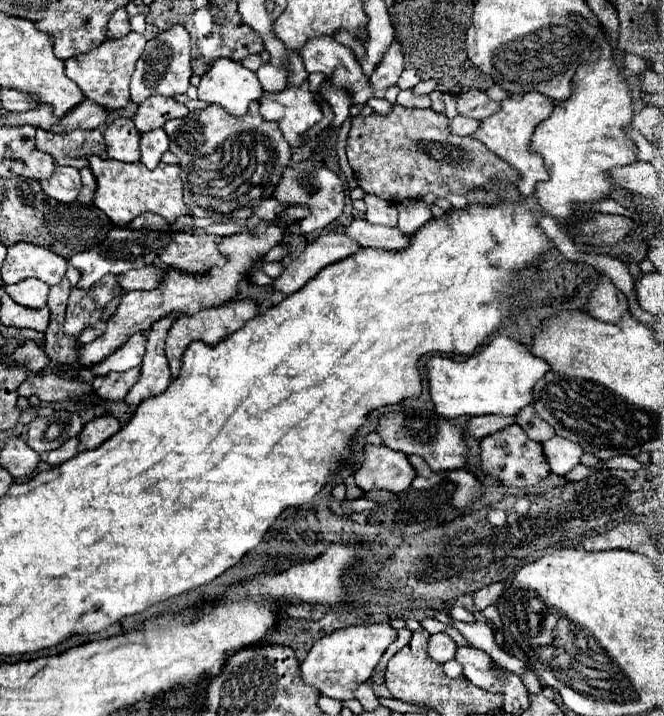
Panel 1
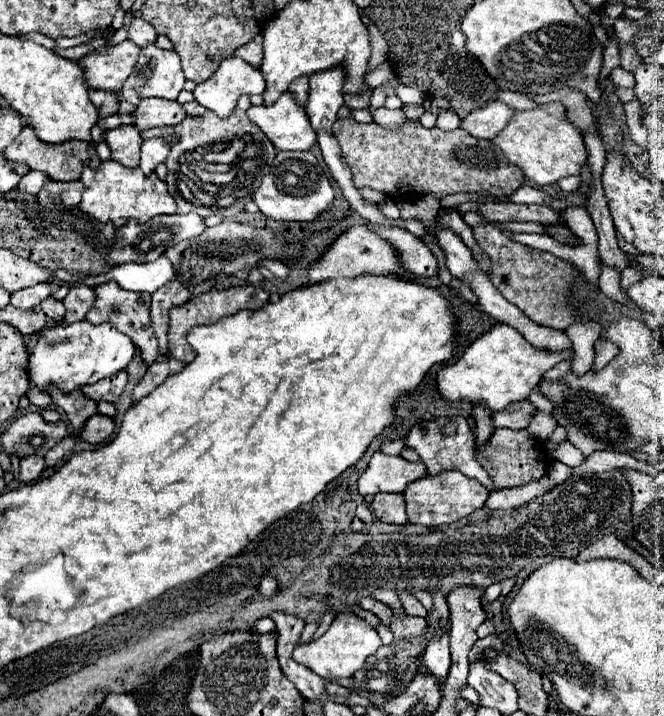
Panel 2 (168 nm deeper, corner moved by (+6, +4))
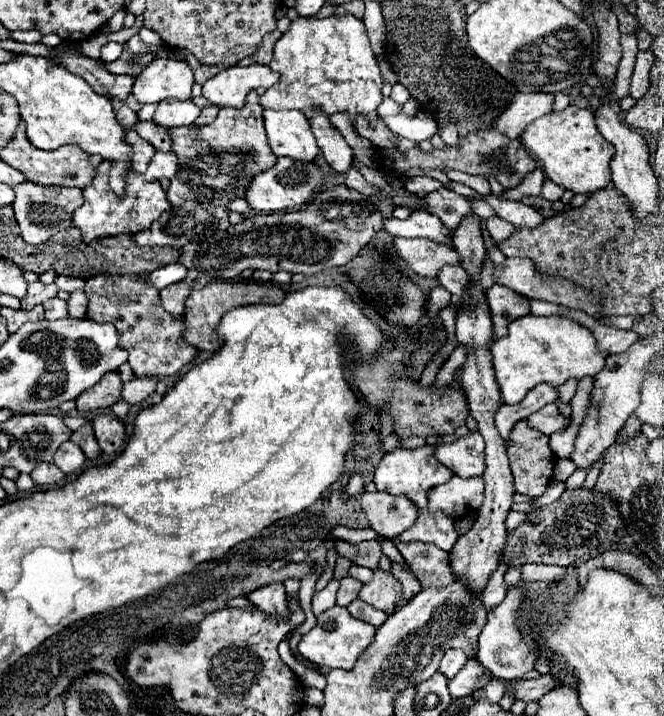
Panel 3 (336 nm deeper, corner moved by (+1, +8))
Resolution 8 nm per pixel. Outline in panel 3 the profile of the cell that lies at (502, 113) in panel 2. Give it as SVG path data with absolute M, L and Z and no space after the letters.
M541 92L517 94L509 102L509 108L505 108L501 116L497 116L497 124L493 124L493 130L501 132L503 136L517 138L525 128L525 124L547 114L551 110L551 104L553 104L553 94L541 94Z

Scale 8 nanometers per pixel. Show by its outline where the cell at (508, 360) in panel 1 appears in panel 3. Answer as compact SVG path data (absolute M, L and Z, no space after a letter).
M533 314L513 320L509 324L509 334L493 340L491 354L495 380L499 384L505 404L517 404L539 382L559 386L569 378L595 376L603 368L607 358L597 350L595 338L585 326L561 316Z

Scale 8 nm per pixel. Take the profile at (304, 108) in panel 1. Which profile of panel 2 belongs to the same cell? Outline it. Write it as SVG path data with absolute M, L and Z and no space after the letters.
M286 92L280 100L266 108L266 106L250 106L248 118L268 136L268 140L276 146L276 150L310 150L316 142L316 132L310 126L310 120L300 108L292 94Z

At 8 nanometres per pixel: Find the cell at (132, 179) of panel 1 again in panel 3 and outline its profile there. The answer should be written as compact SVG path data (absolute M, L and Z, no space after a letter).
M103 160L97 166L97 174L89 186L83 188L85 202L81 208L73 212L73 224L83 232L83 240L91 242L95 238L105 238L105 236L119 236L119 234L133 234L139 230L145 230L151 226L153 220L161 216L161 212L169 210L171 204L167 200L167 192L161 188L159 180L145 180L143 174L133 172L127 178L127 188L125 196L117 196L109 188L109 160Z

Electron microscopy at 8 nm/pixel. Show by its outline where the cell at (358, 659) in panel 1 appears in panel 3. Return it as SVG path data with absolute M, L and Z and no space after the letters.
M335 606L327 612L323 612L321 616L317 616L317 624L311 632L307 632L301 642L299 642L299 654L319 666L325 668L353 668L355 660L361 656L361 652L365 652L365 648L373 642L377 628L357 620L349 614L347 608L343 606Z

